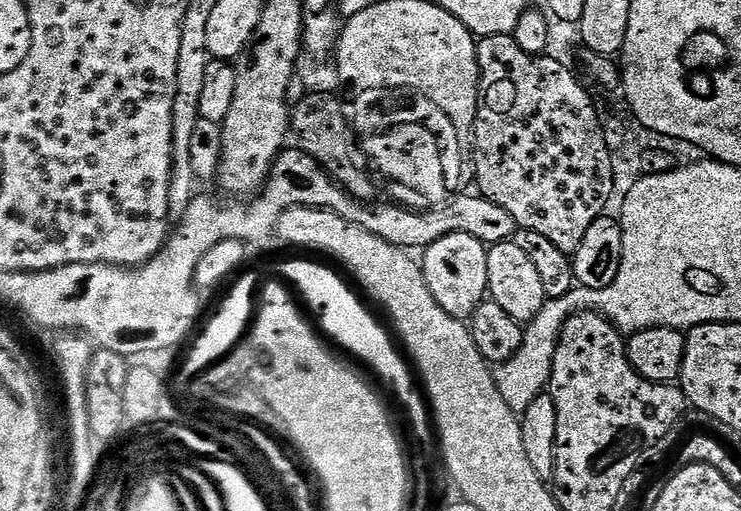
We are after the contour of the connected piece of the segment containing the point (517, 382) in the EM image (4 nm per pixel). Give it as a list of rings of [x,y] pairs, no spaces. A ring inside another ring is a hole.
[[[569,294],[557,300],[545,299],[542,310],[538,310],[536,317],[524,329],[522,346],[518,346],[518,354],[514,354],[514,358],[506,362],[495,365],[494,375],[498,394],[502,394],[506,406],[510,406],[512,412],[525,412],[527,407],[549,387],[560,332],[564,328],[564,323],[578,311],[574,297],[575,295]]]

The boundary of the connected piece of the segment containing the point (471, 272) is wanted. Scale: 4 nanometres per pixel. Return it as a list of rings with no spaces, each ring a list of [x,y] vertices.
[[[446,234],[446,238],[438,238],[428,248],[423,249],[422,267],[426,286],[430,286],[430,294],[434,294],[434,302],[446,310],[446,314],[458,320],[467,321],[474,310],[488,296],[488,248],[478,238],[470,234]]]

